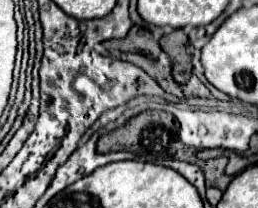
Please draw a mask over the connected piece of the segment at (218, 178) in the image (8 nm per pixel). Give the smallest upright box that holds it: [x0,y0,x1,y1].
[206,157,230,189]

